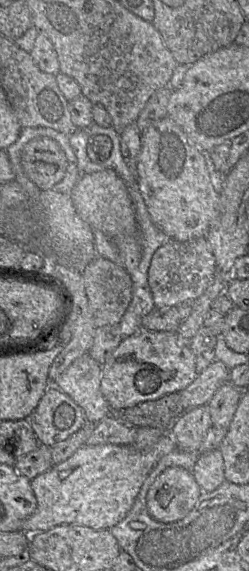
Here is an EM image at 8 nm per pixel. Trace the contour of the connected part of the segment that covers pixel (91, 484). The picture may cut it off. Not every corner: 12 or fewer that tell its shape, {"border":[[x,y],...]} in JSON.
{"border":[[170,433],[137,450],[81,446],[30,481],[31,535],[109,530],[126,517]]}

